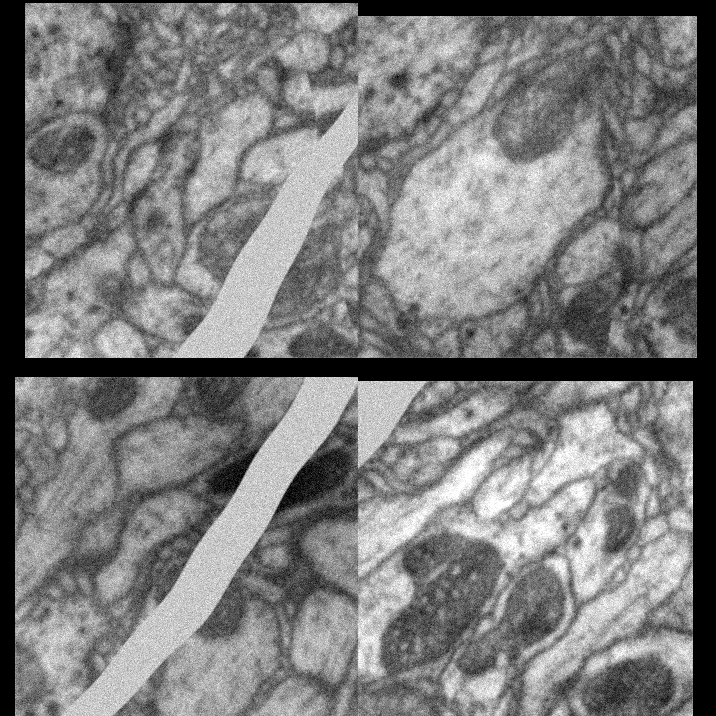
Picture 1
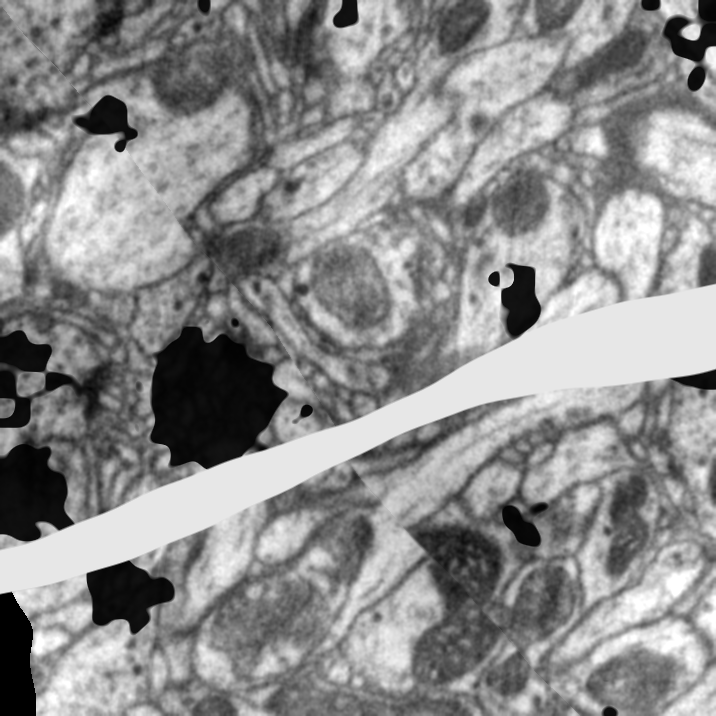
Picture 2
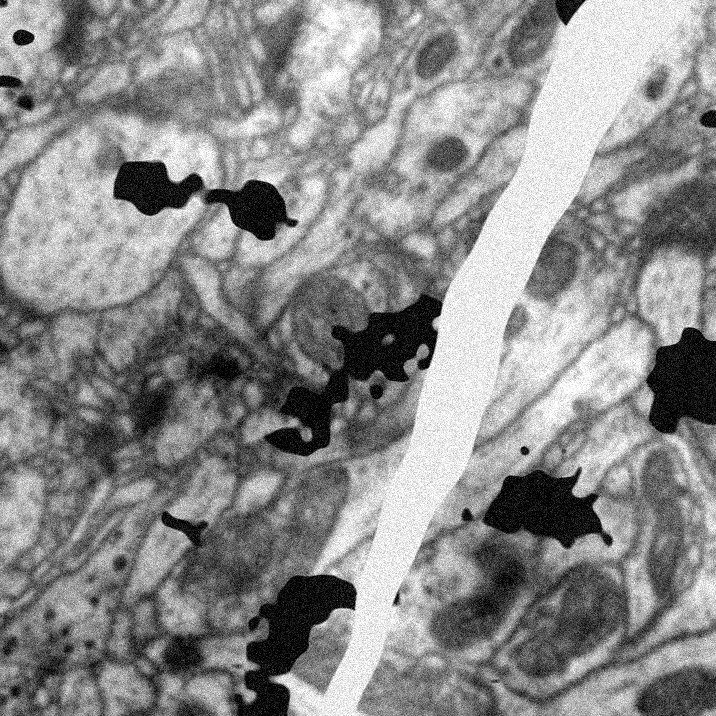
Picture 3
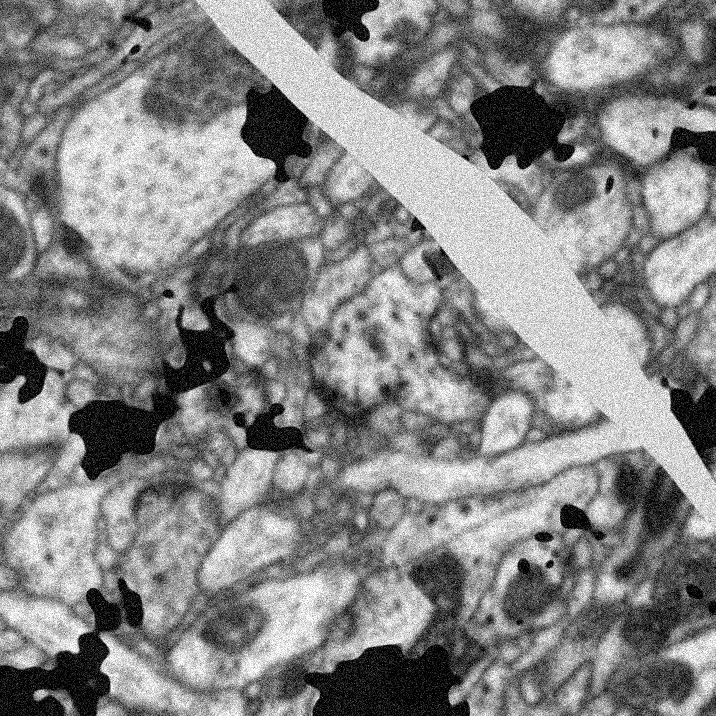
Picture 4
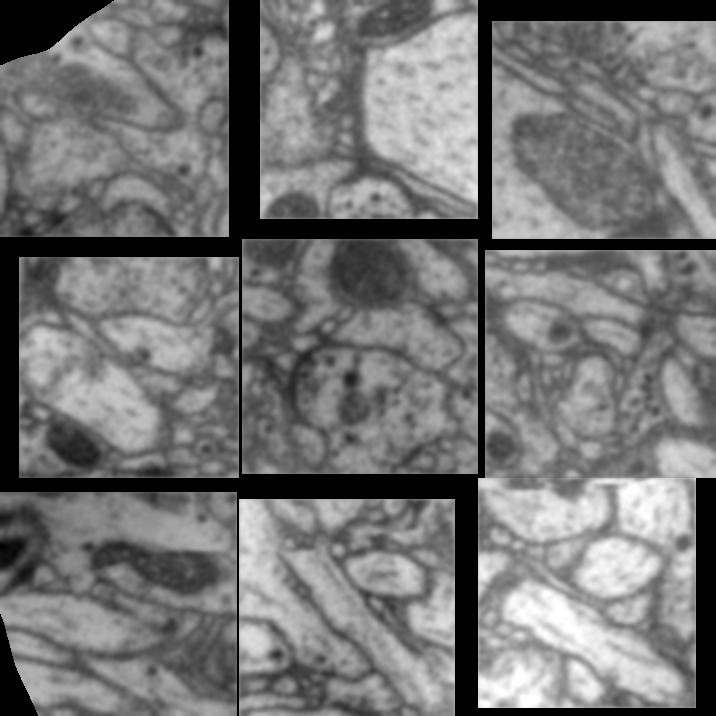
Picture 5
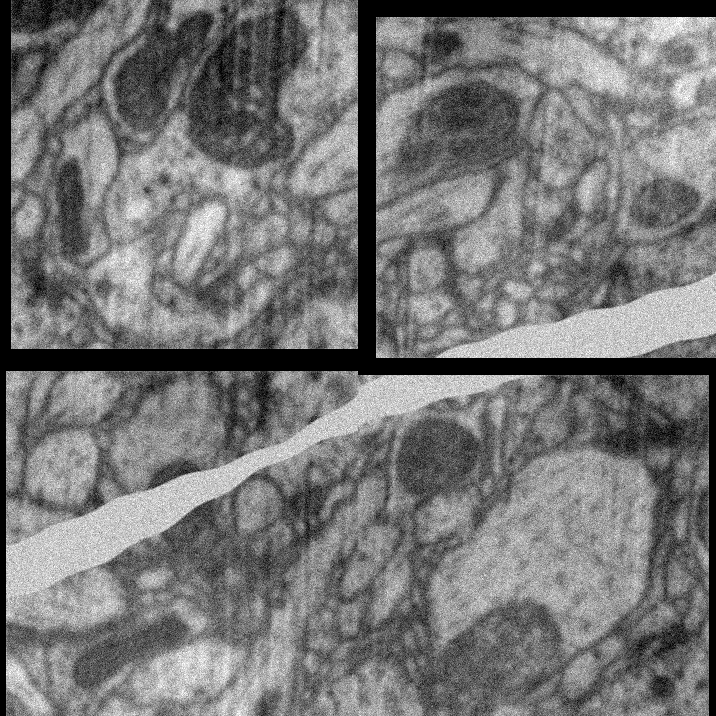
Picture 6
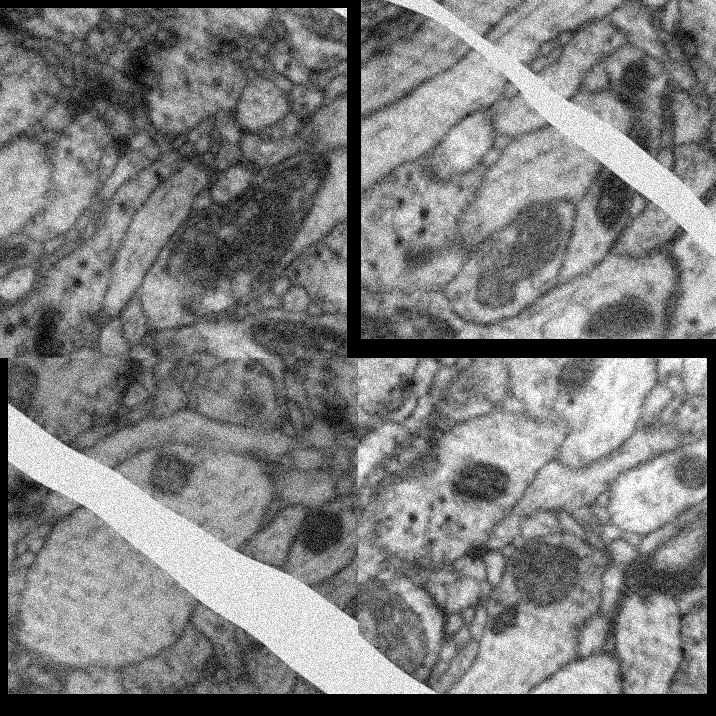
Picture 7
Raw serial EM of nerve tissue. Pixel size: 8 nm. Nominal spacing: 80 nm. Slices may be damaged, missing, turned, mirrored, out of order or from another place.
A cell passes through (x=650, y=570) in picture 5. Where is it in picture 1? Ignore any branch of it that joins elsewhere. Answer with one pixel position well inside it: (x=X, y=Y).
(x=327, y=626)

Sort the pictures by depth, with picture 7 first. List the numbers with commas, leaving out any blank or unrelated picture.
7, 3, 2, 1, 6, 4, 5

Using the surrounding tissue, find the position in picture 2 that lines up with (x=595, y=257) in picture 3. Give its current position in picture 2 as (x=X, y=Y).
(x=570, y=197)

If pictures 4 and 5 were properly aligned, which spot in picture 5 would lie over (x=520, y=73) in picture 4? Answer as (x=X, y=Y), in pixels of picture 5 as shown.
(x=638, y=405)

